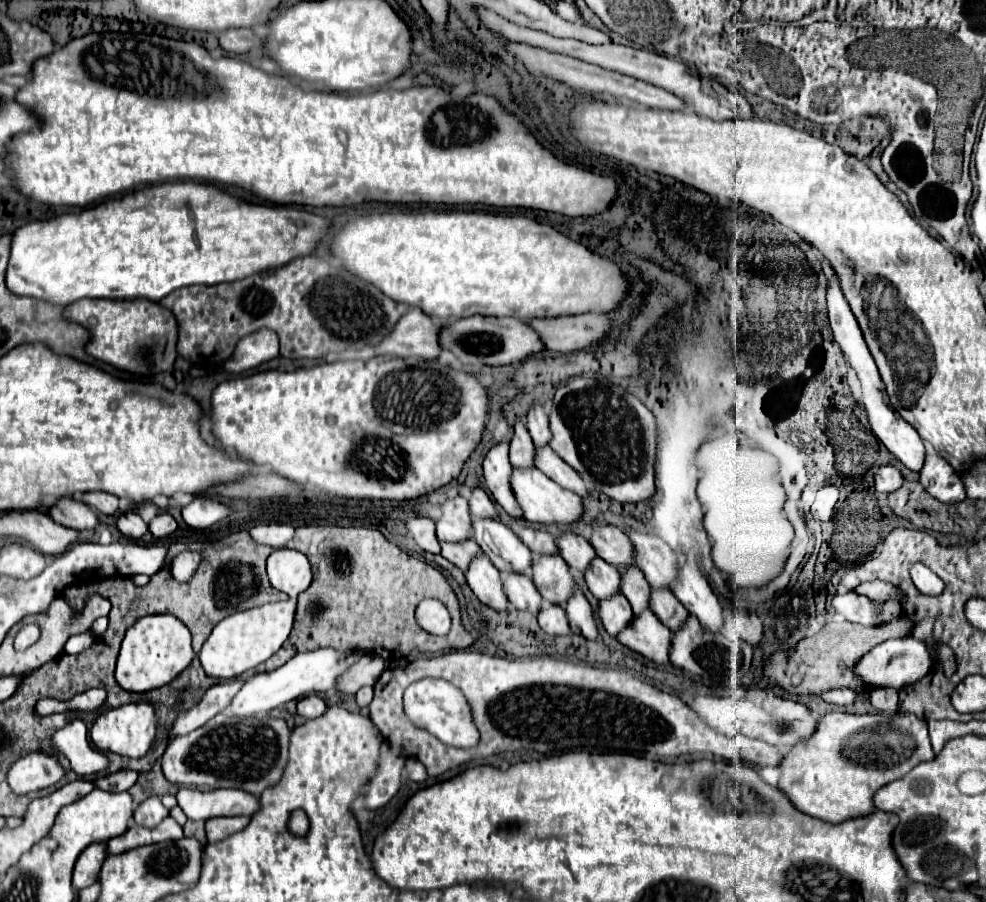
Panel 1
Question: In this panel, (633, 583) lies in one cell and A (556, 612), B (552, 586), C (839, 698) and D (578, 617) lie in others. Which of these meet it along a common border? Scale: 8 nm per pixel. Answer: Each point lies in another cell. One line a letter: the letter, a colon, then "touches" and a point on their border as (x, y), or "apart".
A: apart
B: apart
C: apart
D: apart

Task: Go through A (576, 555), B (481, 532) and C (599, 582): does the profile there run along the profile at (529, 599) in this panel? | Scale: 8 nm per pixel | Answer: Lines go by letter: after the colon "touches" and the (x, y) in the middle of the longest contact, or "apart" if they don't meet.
A: apart
B: touches (516, 572)
C: apart

